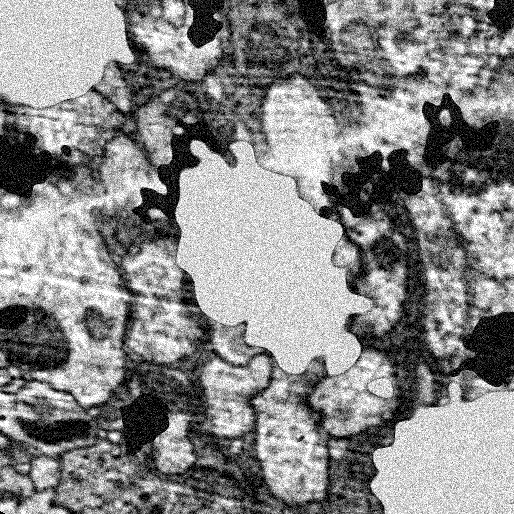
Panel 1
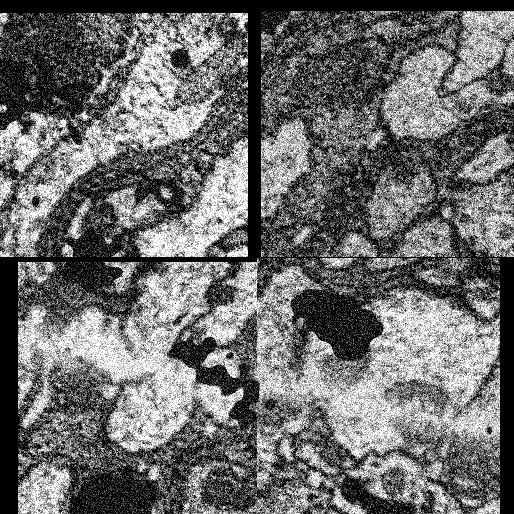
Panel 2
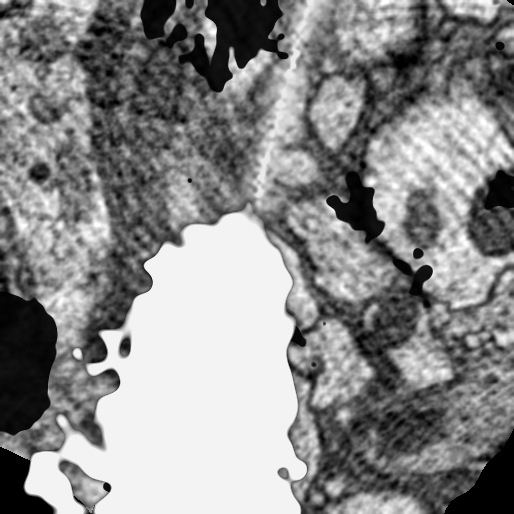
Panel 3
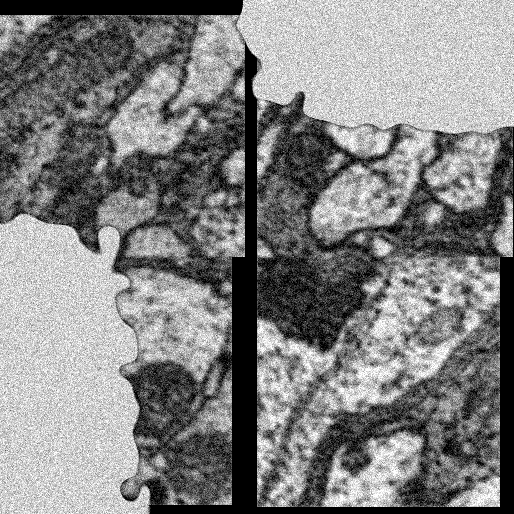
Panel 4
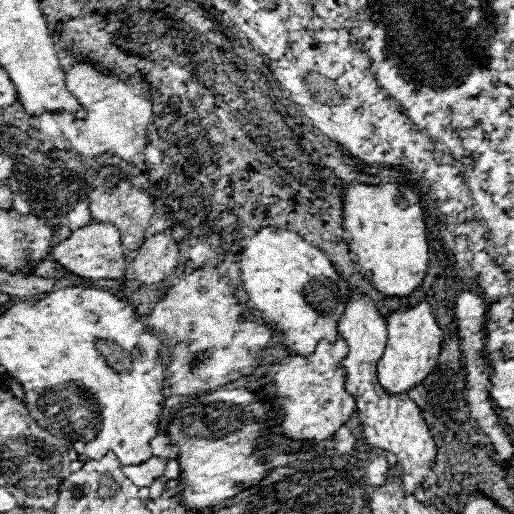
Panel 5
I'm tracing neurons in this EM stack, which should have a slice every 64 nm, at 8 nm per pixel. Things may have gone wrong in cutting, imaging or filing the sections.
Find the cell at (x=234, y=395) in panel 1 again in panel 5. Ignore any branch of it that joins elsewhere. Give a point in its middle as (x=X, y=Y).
(x=314, y=386)

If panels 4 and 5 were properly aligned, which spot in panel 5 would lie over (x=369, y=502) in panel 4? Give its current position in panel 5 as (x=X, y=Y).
(x=386, y=245)

